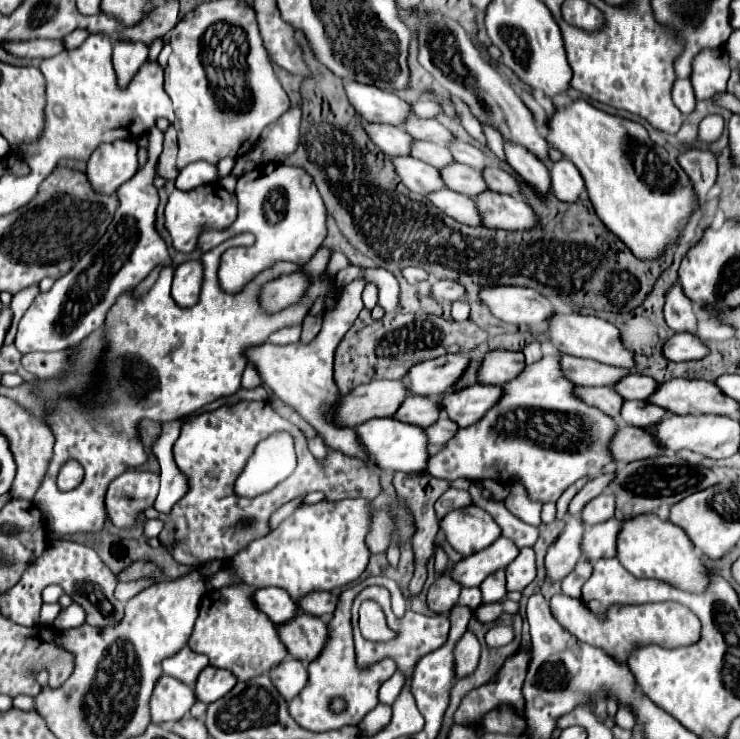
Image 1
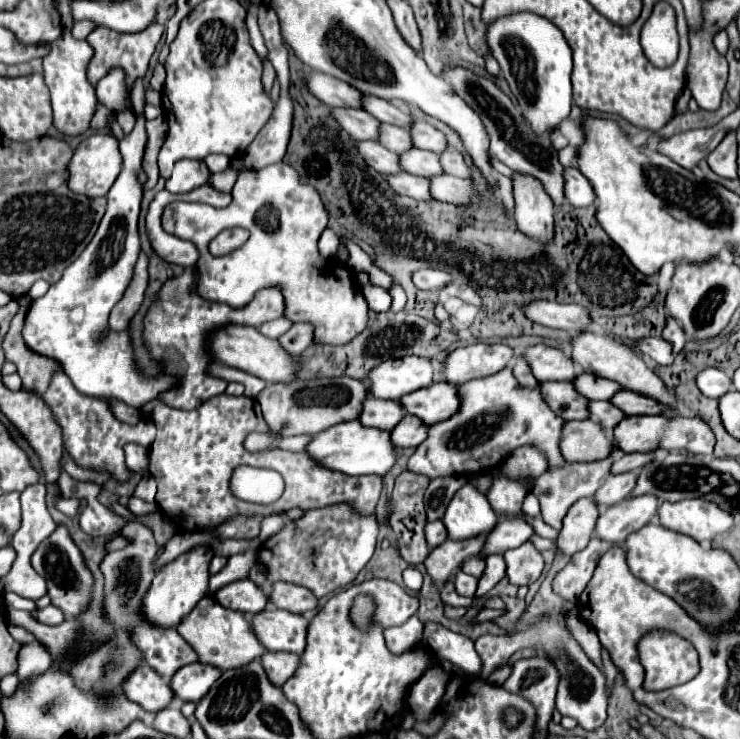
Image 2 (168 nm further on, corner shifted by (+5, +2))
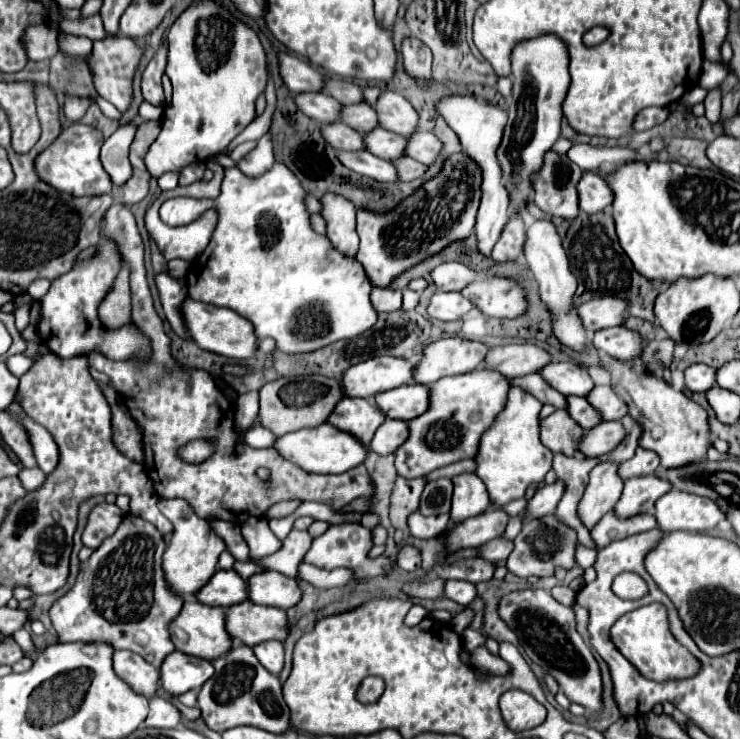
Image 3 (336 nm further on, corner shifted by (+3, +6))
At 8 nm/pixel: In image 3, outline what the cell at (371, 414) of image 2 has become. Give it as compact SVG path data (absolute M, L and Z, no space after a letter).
M343 398L329 416L329 422L333 426L351 432L363 444L371 442L377 426L385 420L387 416L379 410L379 406L373 400L365 398Z

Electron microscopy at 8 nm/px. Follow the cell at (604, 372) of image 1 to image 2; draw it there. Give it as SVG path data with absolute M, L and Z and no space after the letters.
M537 344L531 348L525 348L521 352L525 362L531 368L531 374L537 378L537 382L547 382L547 380L573 380L573 360L565 356L561 350Z

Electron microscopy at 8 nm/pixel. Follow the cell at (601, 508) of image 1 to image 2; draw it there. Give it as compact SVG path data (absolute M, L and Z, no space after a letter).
M623 472L623 474L609 474L601 488L597 490L595 498L599 502L599 506L611 506L611 504L617 504L621 502L623 498L627 498L633 490L637 482L637 472Z

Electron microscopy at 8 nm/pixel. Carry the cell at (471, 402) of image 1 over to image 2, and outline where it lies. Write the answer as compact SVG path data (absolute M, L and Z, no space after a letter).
M433 382L421 390L405 394L399 402L405 414L417 416L427 426L453 416L459 406L457 388L447 382Z

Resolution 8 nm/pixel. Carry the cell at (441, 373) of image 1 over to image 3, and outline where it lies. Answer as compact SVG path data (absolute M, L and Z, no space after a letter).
M375 356L357 366L351 366L343 376L343 390L347 396L373 398L379 392L409 384L415 364L405 358Z

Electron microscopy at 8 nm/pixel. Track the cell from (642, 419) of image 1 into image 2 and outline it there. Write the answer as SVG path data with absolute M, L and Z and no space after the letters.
M589 402L587 410L591 414L591 418L595 418L605 432L613 430L613 426L617 426L617 422L621 422L623 414L621 410L617 410L615 406L609 406L609 402Z

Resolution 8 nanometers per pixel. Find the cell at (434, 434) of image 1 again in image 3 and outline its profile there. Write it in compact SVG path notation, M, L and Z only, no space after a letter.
M385 420L371 440L371 450L385 456L395 452L405 440L407 440L407 424L403 420Z

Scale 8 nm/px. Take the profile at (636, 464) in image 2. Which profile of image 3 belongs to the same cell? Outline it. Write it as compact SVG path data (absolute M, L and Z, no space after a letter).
M611 358L603 368L611 374L615 394L627 402L629 416L641 426L639 446L659 454L663 468L677 468L705 458L711 440L707 428L707 412L699 404L669 386L661 376L647 374L647 370L637 370L633 362Z

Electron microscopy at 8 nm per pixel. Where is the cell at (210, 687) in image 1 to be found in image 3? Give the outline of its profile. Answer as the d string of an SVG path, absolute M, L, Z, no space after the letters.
M177 650L169 654L161 666L161 686L177 698L189 690L201 688L211 674L215 674L215 668L209 660L199 660Z

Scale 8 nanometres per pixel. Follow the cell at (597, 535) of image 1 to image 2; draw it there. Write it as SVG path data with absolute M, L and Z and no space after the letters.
M653 494L625 498L609 508L603 508L597 520L595 534L609 542L623 544L623 540L629 534L649 524L649 520L657 514L657 506L659 506L659 500Z

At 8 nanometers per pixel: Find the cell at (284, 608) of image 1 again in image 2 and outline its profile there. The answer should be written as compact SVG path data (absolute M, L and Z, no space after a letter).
M237 580L233 584L227 584L223 588L219 588L213 598L225 606L225 608L231 608L231 610L237 610L237 612L243 612L243 614L257 614L261 610L265 610L269 598L267 594L257 588L251 580Z

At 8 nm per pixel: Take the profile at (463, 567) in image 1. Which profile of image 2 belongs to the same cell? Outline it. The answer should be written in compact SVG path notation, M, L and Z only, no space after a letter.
M525 518L499 520L495 524L495 528L491 530L491 534L487 536L487 544L485 544L483 552L497 554L497 552L517 548L523 542L527 542L533 534L535 534L535 530L533 530L533 526L529 522L525 522Z

